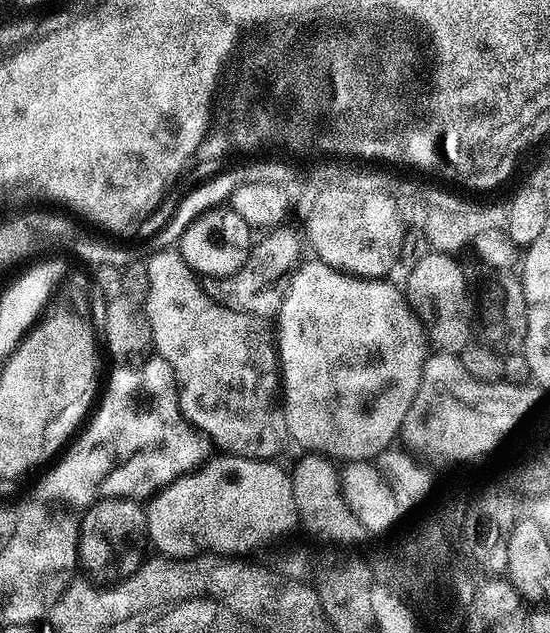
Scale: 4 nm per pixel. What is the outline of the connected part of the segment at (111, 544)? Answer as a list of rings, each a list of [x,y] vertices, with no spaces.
[[[110,497],[91,505],[81,517],[76,556],[81,572],[86,572],[83,574],[91,582],[117,583],[124,577],[131,577],[142,566],[142,552],[148,549],[146,510],[137,500]]]

